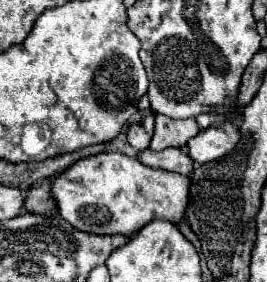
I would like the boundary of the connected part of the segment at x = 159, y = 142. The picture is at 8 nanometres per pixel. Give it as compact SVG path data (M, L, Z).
M157 116L155 120L155 134L151 138L151 150L165 150L165 148L181 148L199 132L197 122L191 120L173 120L167 116Z

